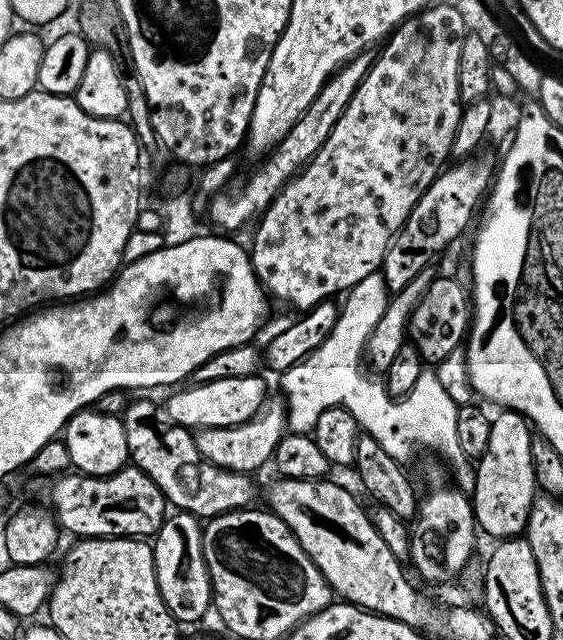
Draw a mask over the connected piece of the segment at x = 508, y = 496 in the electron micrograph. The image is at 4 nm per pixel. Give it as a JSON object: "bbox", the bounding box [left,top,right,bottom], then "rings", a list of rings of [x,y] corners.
{"bbox":[471,409,538,540],"rings":[[[506,409],[501,412],[498,418],[492,419],[491,438],[487,440],[485,453],[481,455],[476,463],[476,478],[474,488],[471,493],[473,504],[473,516],[477,520],[478,527],[489,534],[494,534],[494,539],[508,540],[514,536],[520,535],[529,525],[529,514],[535,505],[533,490],[538,489],[537,477],[533,475],[533,461],[531,460],[531,444],[533,438],[530,423],[525,415],[518,414],[515,410]]]}

